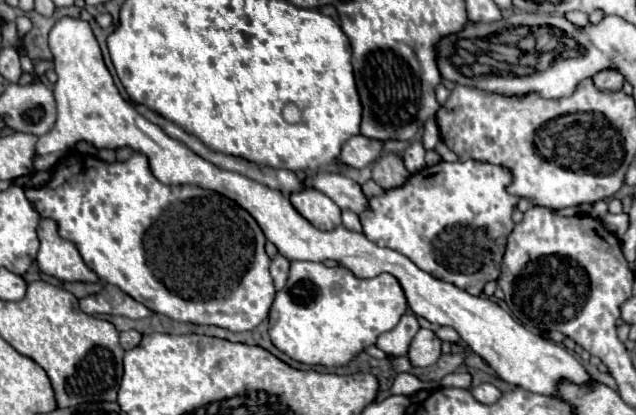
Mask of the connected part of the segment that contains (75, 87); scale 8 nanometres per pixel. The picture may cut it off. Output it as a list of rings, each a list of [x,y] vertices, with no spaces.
[[[71,17],[59,19],[49,33],[49,47],[59,77],[53,87],[57,101],[57,121],[47,135],[39,137],[37,159],[33,161],[37,171],[51,169],[63,155],[69,153],[69,149],[73,149],[81,141],[93,145],[97,151],[101,149],[117,151],[121,147],[129,147],[137,153],[143,153],[149,159],[149,169],[161,183],[197,185],[201,189],[217,191],[219,195],[241,205],[245,211],[253,215],[265,237],[279,249],[279,253],[291,261],[333,259],[343,267],[347,267],[349,271],[353,271],[353,275],[359,279],[377,277],[381,273],[393,275],[401,283],[407,303],[415,315],[425,317],[427,321],[437,325],[453,327],[459,333],[459,337],[477,355],[481,355],[503,381],[539,395],[559,397],[559,399],[561,399],[559,385],[563,381],[569,381],[573,385],[587,385],[593,381],[593,377],[587,373],[587,369],[573,353],[569,353],[565,347],[559,347],[549,339],[531,333],[491,299],[473,297],[467,291],[455,287],[453,283],[435,279],[433,275],[419,269],[405,255],[393,249],[379,247],[373,241],[369,241],[363,233],[349,231],[343,225],[339,225],[333,231],[315,229],[305,217],[297,213],[297,209],[281,191],[265,187],[241,173],[219,169],[217,165],[189,151],[189,147],[185,147],[181,141],[175,141],[169,135],[165,135],[161,127],[149,123],[119,95],[113,77],[103,63],[101,49],[97,45],[97,39],[89,23]]]

